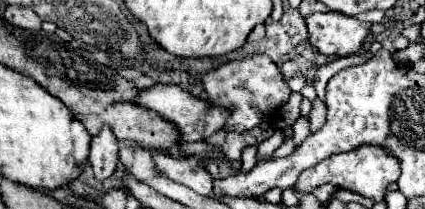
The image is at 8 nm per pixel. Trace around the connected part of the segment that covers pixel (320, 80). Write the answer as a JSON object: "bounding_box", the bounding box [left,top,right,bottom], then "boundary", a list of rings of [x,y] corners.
{"bounding_box":[314,51,372,102],"boundary":[[[364,51],[364,53],[360,53],[360,55],[352,55],[352,57],[340,57],[340,59],[332,61],[332,63],[326,63],[326,65],[318,67],[318,71],[316,71],[316,75],[314,75],[314,89],[316,89],[318,97],[325,102],[326,83],[328,83],[328,79],[330,79],[332,75],[336,75],[338,71],[342,71],[342,69],[344,69],[344,67],[348,67],[348,65],[366,63],[370,57],[372,57],[372,55],[370,55],[368,51]]]}

